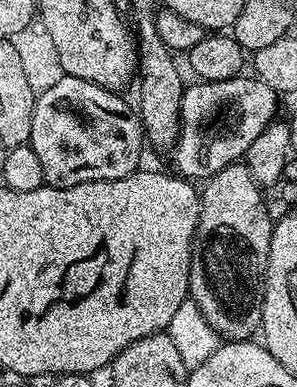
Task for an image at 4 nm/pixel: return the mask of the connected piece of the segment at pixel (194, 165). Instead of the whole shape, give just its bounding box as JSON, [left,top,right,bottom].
[170,76,277,180]

